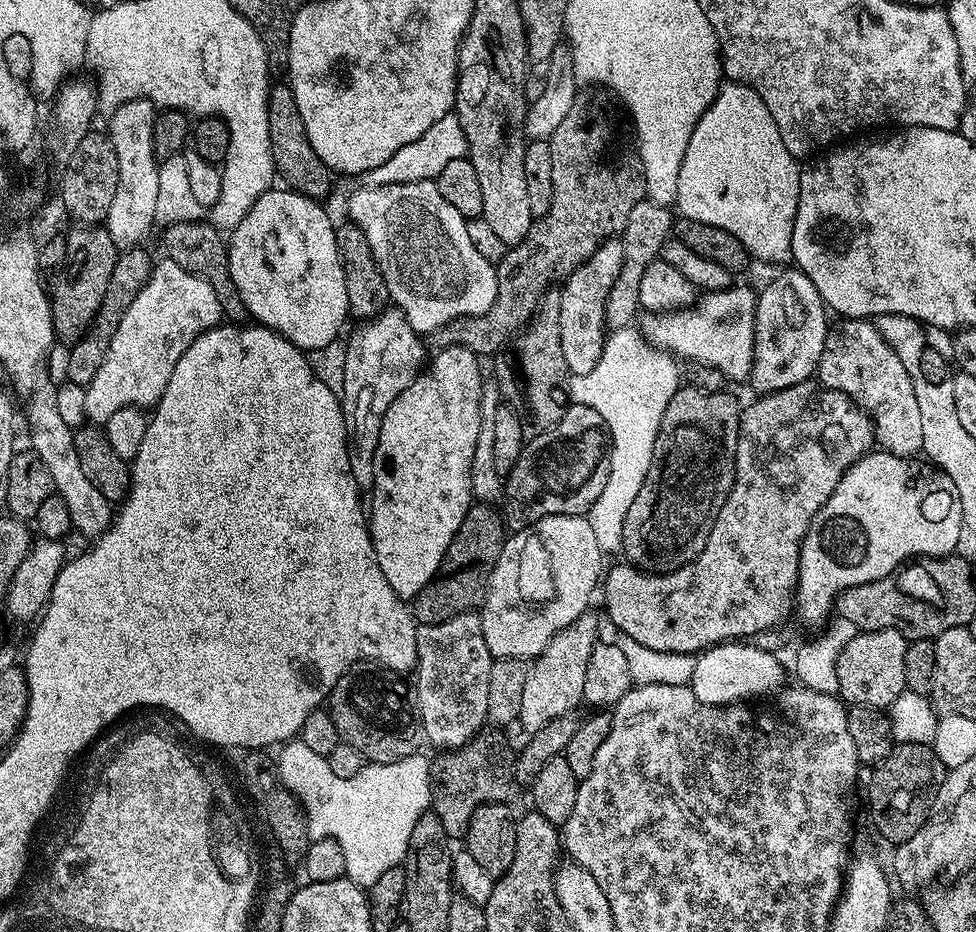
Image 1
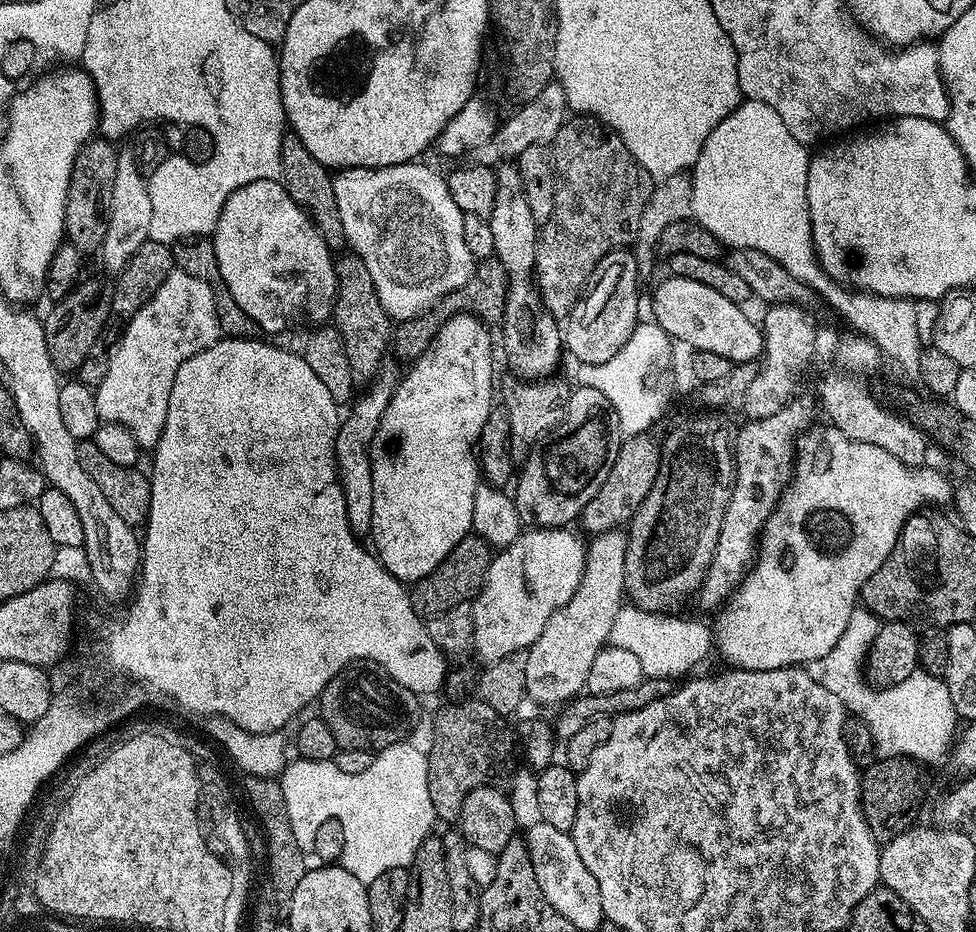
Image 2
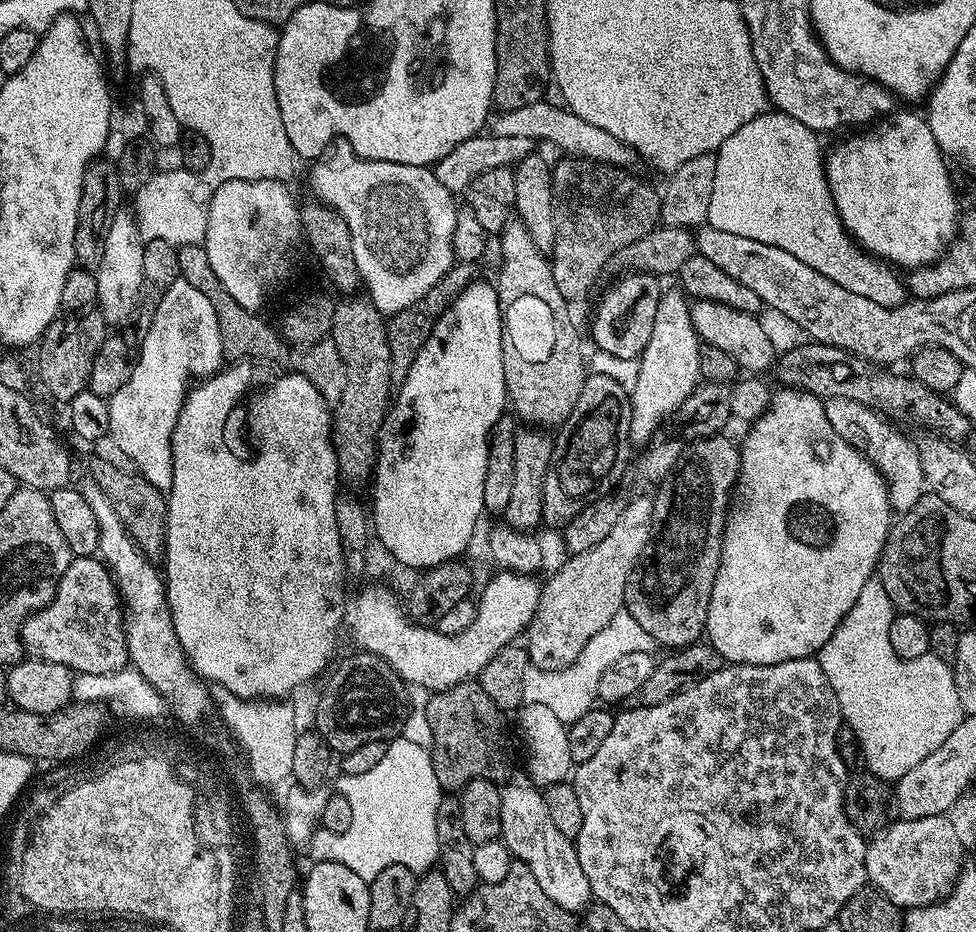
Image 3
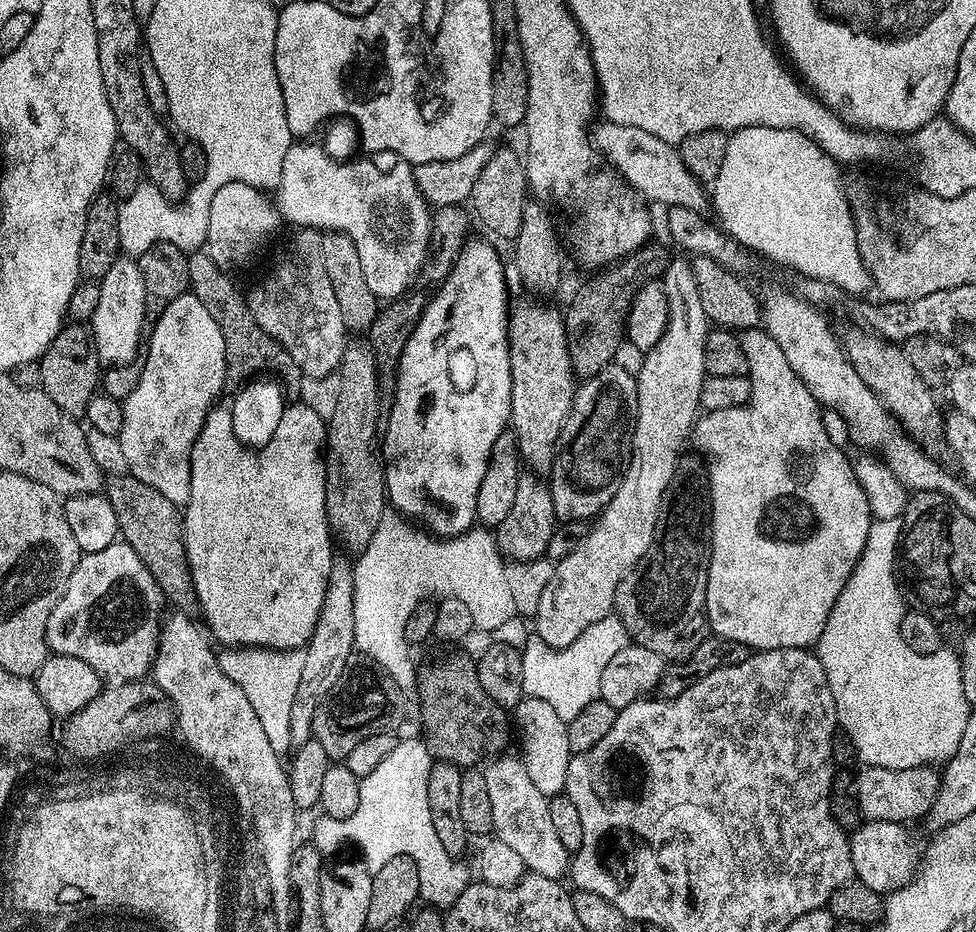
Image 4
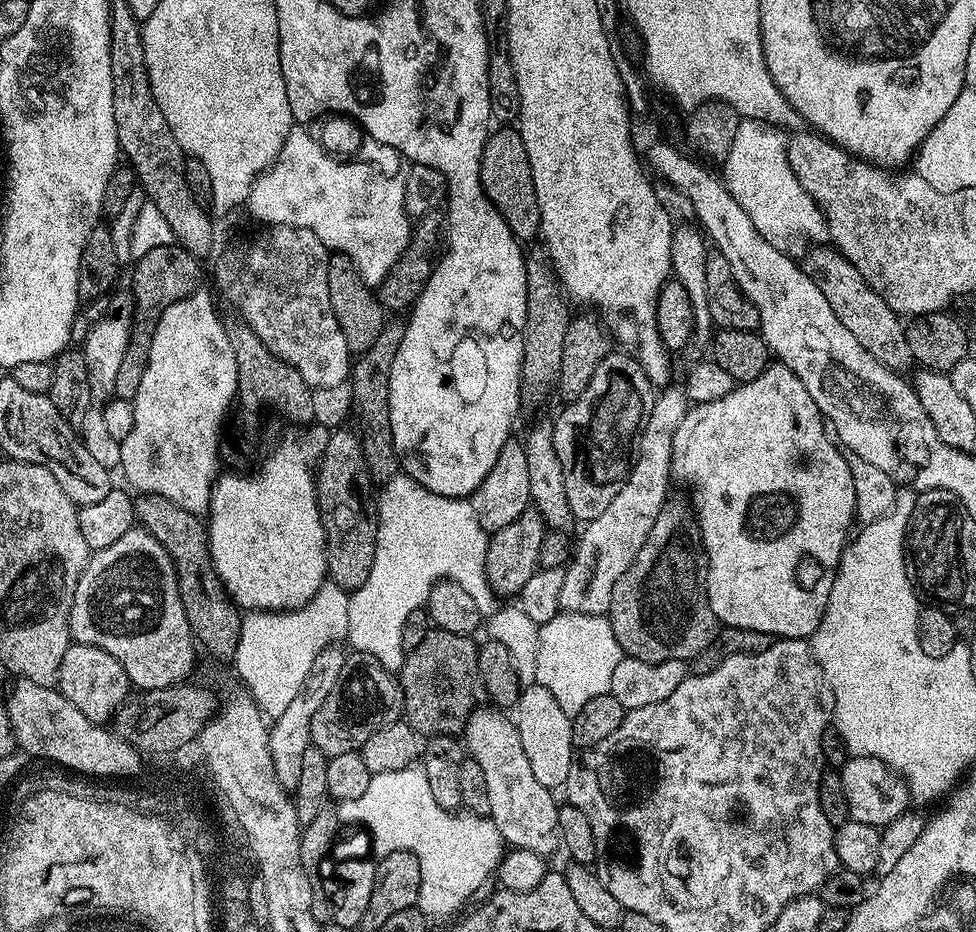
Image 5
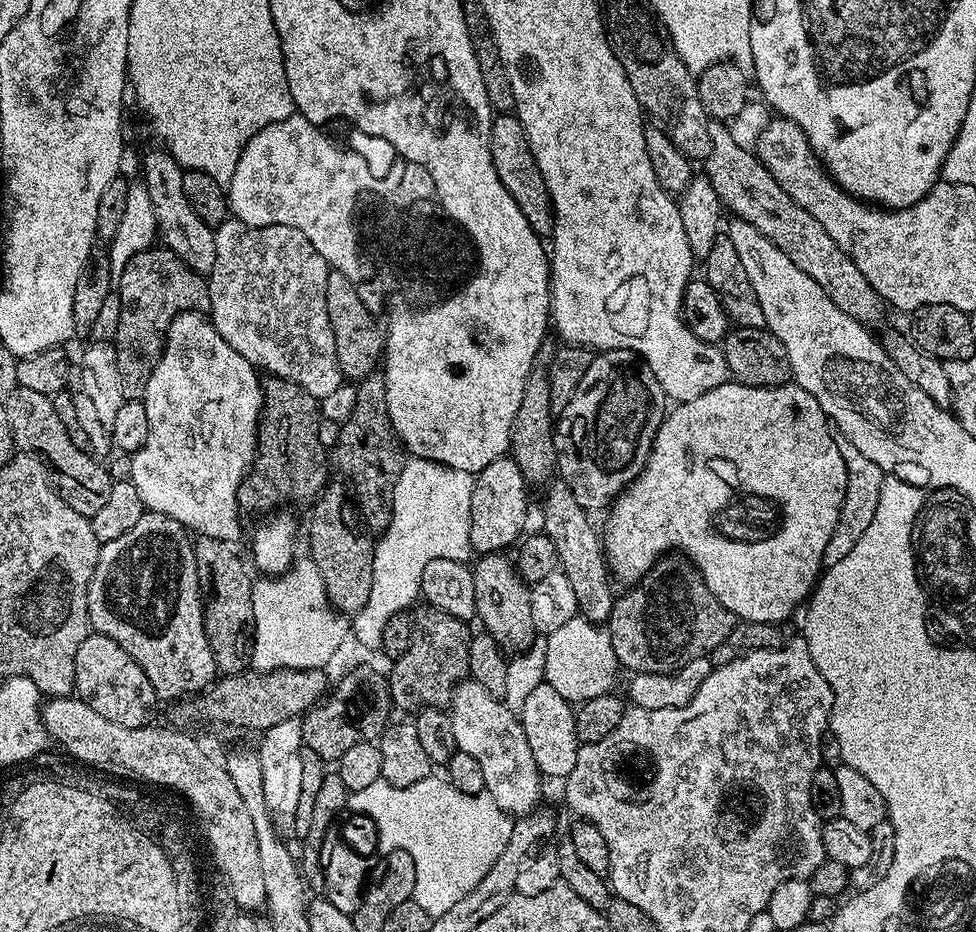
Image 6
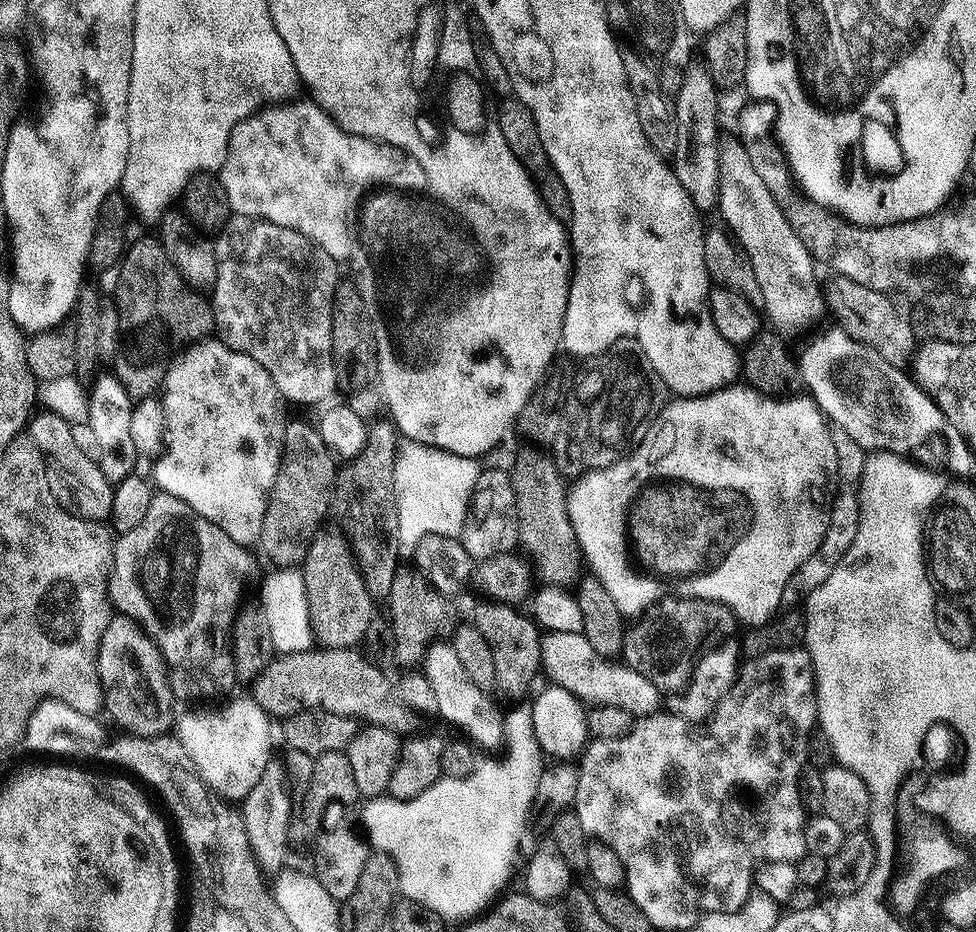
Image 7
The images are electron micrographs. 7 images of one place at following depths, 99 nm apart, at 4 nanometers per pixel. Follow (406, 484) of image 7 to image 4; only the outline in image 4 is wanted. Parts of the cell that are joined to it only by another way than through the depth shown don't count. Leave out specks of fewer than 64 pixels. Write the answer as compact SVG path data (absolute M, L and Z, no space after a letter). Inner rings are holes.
M385 511L378 522L378 530L374 530L374 538L370 538L370 546L355 557L352 569L354 570L354 638L356 639L355 651L361 657L373 660L404 693L405 701L416 700L416 674L418 664L415 664L407 652L410 645L404 641L406 618L414 606L429 598L443 598L453 596L458 602L466 602L470 609L472 627L479 632L496 632L507 629L511 619L518 616L514 606L514 598L510 594L510 585L506 579L506 560L500 555L496 545L495 535L483 526L473 526L459 536L437 538L423 531L415 532L413 525L405 520L403 515L395 511Z

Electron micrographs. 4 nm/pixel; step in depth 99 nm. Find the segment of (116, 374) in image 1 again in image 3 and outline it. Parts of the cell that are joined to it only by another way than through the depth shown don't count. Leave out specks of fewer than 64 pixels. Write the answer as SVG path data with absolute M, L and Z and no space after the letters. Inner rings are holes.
M178 279L158 297L160 301L152 312L148 333L140 344L140 357L132 364L130 378L126 378L124 385L107 401L110 410L108 435L129 455L140 476L166 494L174 482L172 435L184 397L193 383L192 376L216 375L226 357L218 330L218 314L214 306L210 306L210 298L206 298L198 286Z

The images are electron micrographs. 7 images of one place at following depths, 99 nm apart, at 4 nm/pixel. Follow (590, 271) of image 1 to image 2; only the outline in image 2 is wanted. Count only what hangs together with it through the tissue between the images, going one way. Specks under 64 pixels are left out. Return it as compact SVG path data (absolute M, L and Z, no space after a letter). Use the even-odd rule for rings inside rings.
M616 248L602 258L598 275L572 307L572 313L562 328L567 355L572 355L577 365L610 362L610 358L614 358L614 354L626 346L641 319L640 279L642 273L636 267L635 255L628 248Z

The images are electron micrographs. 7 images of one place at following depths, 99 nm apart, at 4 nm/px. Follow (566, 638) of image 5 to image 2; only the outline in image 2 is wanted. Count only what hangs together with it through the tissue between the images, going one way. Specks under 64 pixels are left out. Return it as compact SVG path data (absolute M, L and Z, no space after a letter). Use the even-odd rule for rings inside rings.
M625 603L614 618L614 626L610 626L608 644L613 648L630 650L642 662L645 677L677 678L687 677L695 664L700 664L714 648L714 632L700 620L679 620L676 614L647 612L637 608L635 604Z

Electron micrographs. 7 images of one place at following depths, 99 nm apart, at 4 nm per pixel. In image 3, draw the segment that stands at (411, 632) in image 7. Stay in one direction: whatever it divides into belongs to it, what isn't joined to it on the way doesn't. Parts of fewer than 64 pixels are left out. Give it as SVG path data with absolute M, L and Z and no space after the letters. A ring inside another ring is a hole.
M463 680L460 684L450 686L441 692L433 692L429 695L428 705L426 706L426 718L430 718L430 730L434 733L434 742L430 749L430 775L437 785L440 784L444 790L459 790L464 788L472 780L489 779L497 782L504 782L509 779L508 776L512 772L512 756L508 753L508 724L504 721L505 713L494 702L490 702L490 694L486 694L486 690L482 690L482 686L478 682L472 680Z

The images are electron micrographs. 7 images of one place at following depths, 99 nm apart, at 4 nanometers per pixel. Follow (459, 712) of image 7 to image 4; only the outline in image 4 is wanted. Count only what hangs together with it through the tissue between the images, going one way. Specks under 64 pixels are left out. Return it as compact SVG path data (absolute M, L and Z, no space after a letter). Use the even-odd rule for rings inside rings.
M516 754L508 755L497 755L489 759L482 768L494 810L495 839L506 842L506 846L512 847L522 857L527 871L537 872L551 880L560 880L563 872L565 875L569 871L570 854L566 846L562 846L557 832L554 831L548 809L549 797L530 782L521 757Z

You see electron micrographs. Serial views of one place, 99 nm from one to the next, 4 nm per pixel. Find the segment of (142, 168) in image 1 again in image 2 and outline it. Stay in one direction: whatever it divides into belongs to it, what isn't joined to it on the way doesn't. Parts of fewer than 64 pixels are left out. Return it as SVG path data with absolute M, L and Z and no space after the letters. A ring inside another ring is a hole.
M131 151L118 155L118 174L114 174L114 194L110 194L106 238L98 259L112 272L123 273L134 258L135 251L148 240L150 234L150 194L145 173L141 172Z

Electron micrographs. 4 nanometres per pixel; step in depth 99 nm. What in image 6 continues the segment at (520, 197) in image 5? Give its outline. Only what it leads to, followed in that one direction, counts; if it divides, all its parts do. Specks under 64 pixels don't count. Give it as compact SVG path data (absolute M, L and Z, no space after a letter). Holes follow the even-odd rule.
M514 114L493 115L490 154L494 162L494 170L498 170L498 178L502 178L502 186L510 190L510 198L514 198L514 202L518 202L518 210L526 214L526 222L530 222L532 229L541 238L551 237L552 199L542 178L542 170L538 170L538 162L534 162L534 154L530 150L526 130L522 130L522 122Z

